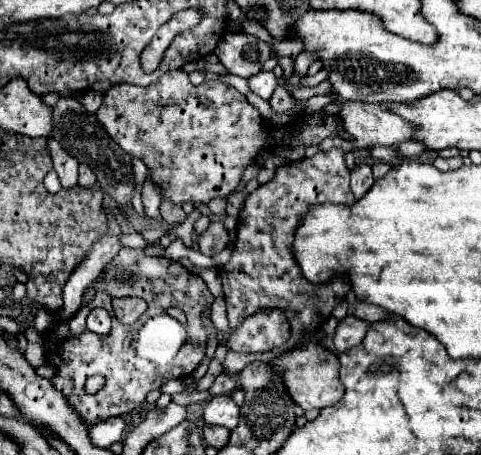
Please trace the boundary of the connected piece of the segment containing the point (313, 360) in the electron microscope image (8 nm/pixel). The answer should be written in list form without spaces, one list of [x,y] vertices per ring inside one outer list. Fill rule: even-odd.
[[[308,344],[306,348],[284,354],[282,358],[274,360],[274,368],[284,372],[284,386],[294,402],[304,410],[322,410],[340,402],[344,396],[344,384],[338,378],[338,356],[320,344]]]

